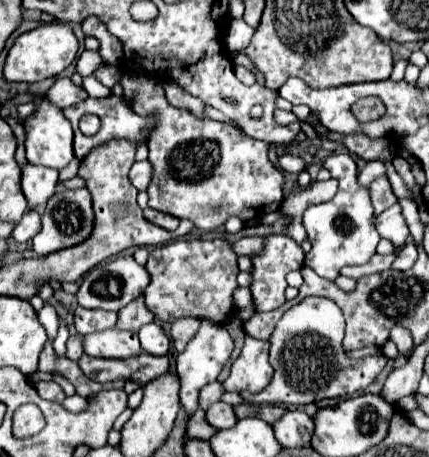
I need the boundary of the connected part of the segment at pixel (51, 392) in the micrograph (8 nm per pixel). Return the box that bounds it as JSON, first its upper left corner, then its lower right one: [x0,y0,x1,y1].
[39,382,65,404]

